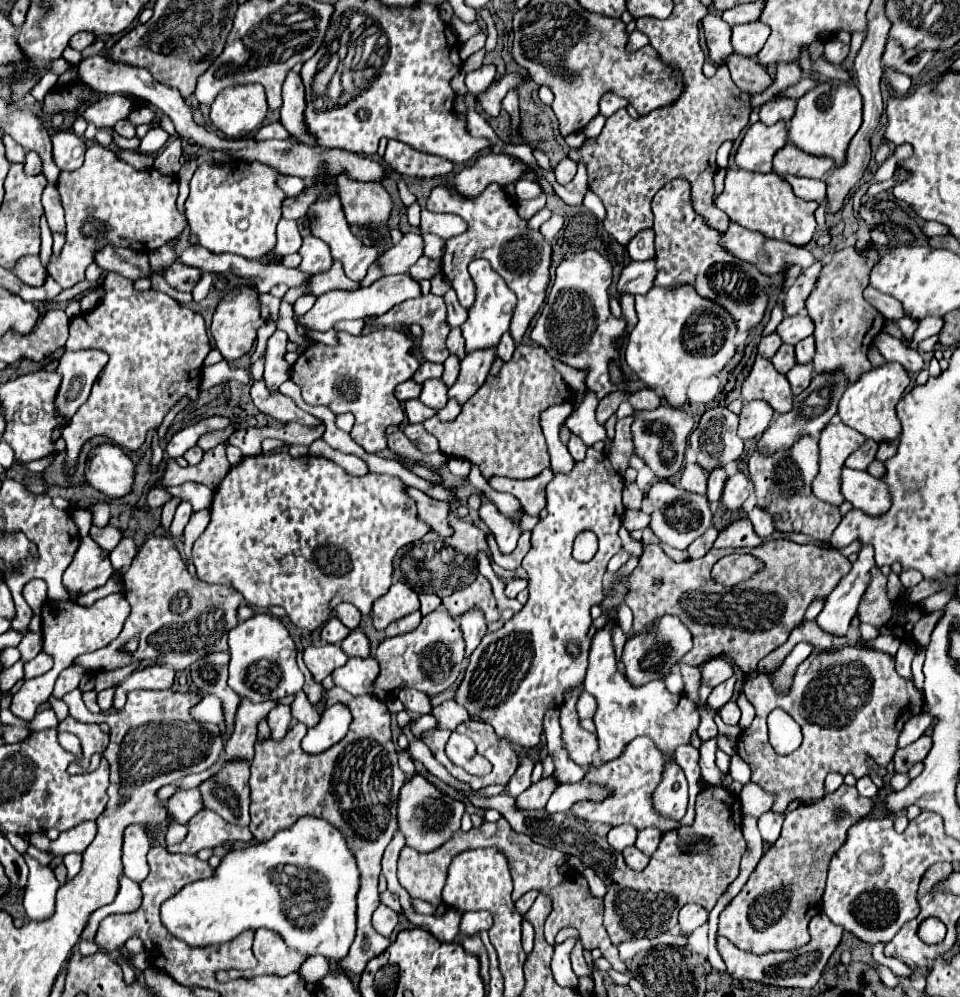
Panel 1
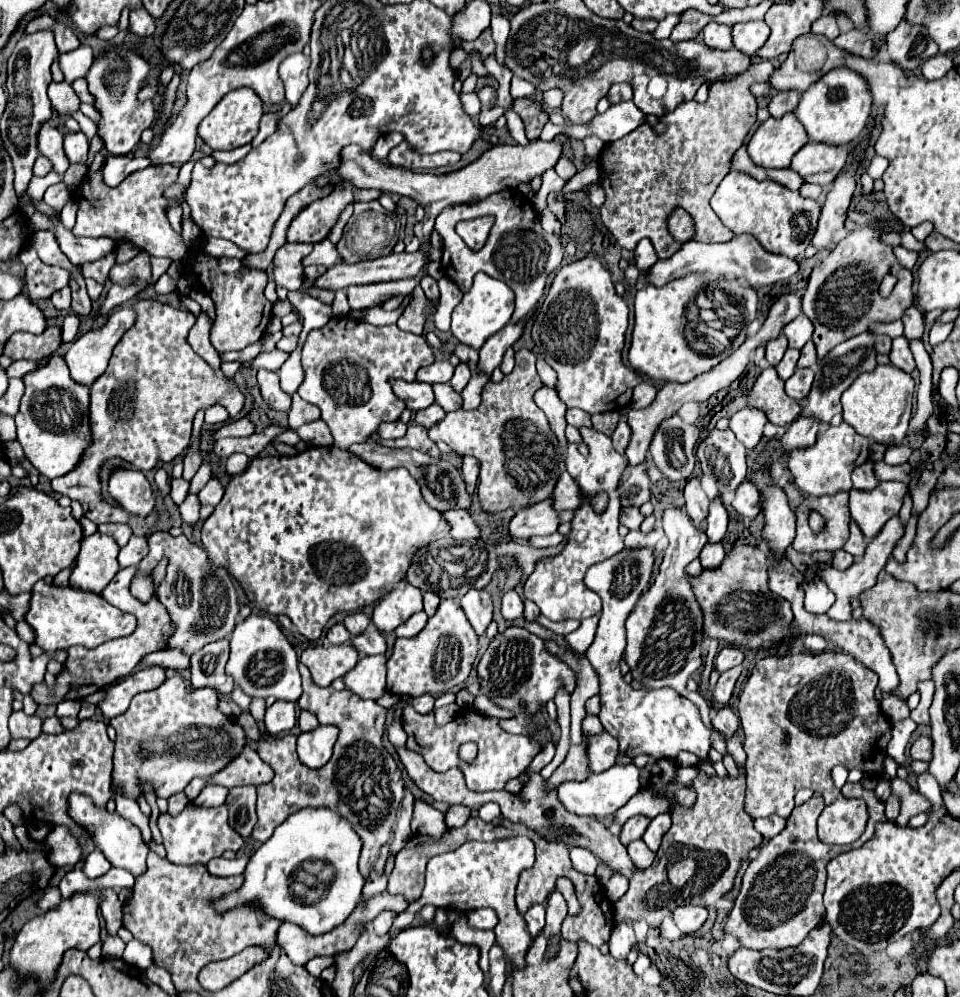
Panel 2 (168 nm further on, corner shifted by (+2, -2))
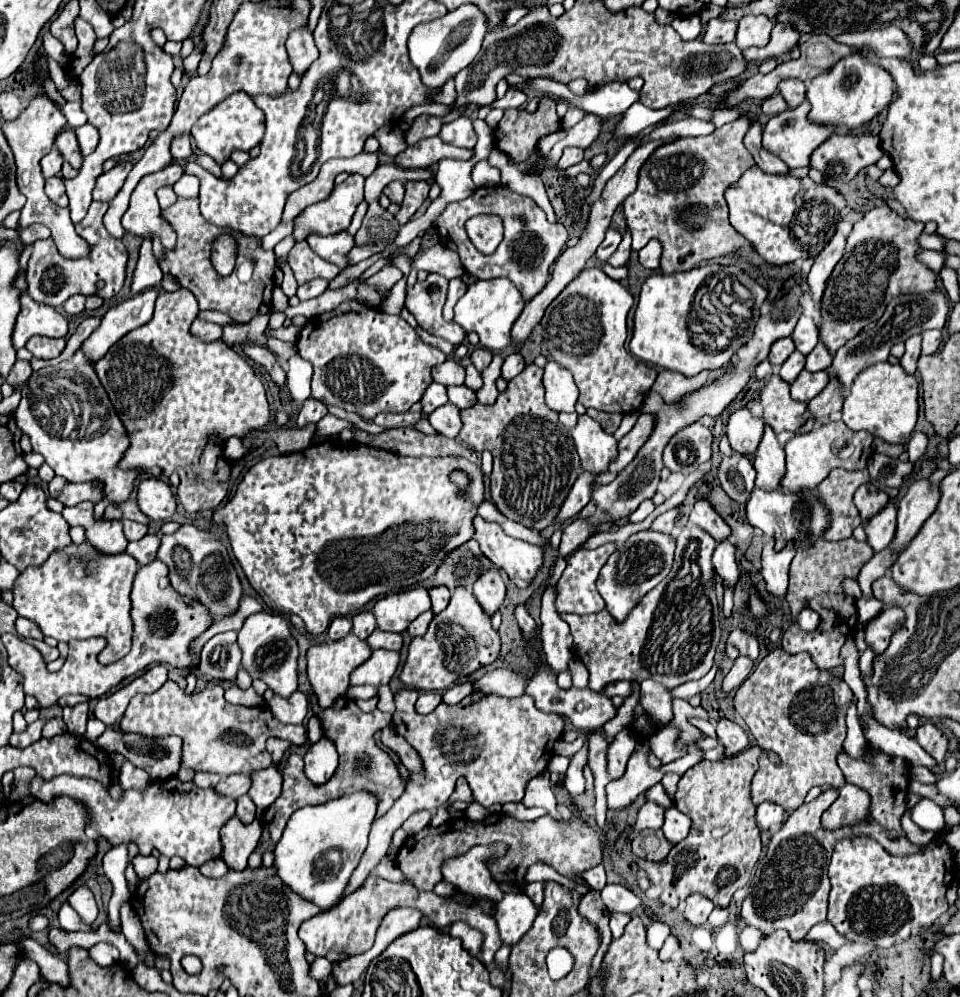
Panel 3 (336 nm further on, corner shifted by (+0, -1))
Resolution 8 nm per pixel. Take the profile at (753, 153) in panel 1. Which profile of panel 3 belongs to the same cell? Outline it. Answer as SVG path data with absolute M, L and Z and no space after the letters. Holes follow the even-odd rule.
M803 102L801 106L797 106L795 110L785 110L773 118L769 118L769 122L763 128L763 148L769 150L771 154L779 156L789 168L801 168L801 166L809 166L809 156L811 152L823 144L829 134L833 132L831 126L821 126L821 124L813 124L807 120L807 112L809 112L809 102Z

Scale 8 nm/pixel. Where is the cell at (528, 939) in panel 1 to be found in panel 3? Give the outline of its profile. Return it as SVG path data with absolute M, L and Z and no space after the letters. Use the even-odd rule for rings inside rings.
M531 882L525 886L525 894L533 900L533 904L537 908L541 908L543 904L543 882Z

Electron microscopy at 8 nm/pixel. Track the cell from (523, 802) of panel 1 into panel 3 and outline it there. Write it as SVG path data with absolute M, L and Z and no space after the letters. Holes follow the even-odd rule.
M593 732L589 736L589 752L587 752L587 766L591 768L593 776L595 776L595 820L599 824L599 828L603 830L606 824L607 802L605 802L605 786L609 782L607 776L607 740L601 732Z

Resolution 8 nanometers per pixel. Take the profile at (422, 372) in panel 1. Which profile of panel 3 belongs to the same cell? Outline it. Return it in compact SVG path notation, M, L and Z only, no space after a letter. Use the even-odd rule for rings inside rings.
M447 358L443 364L433 368L433 380L443 384L443 386L453 386L453 384L463 384L465 370L455 358Z

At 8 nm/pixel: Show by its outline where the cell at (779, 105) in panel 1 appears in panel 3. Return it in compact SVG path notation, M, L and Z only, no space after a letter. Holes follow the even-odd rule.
M783 80L779 84L779 94L785 98L787 108L797 108L805 100L805 84L801 80Z

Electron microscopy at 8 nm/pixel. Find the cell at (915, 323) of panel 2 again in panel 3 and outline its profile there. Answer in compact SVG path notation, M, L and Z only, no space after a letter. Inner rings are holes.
M923 330L921 332L923 344L921 344L921 352L923 354L935 354L941 346L941 332L939 330Z

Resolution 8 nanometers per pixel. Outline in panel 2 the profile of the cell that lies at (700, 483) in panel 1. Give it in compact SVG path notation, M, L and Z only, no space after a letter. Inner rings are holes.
M691 479L685 487L685 509L697 527L703 527L703 523L709 515L709 503L711 503L711 499L701 489L699 479Z

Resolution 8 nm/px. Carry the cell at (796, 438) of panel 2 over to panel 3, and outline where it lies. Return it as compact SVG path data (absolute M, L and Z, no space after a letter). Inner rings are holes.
M831 378L831 382L825 386L825 390L821 390L821 394L817 394L815 398L809 400L807 410L809 410L809 416L815 418L817 424L821 424L823 418L829 418L831 412L841 408L841 402L843 402L841 386L835 378Z

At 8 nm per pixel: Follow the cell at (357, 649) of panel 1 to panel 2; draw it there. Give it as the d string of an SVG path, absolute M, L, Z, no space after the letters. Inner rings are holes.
M369 625L367 631L363 631L361 635L357 635L353 639L353 645L361 655L379 655L387 651L387 641L383 633L379 633L373 625Z

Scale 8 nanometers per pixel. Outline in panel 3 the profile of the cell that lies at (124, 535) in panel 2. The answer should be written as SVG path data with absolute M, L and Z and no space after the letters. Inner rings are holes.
M123 520L121 524L123 524L123 532L125 532L127 540L139 540L141 536L147 534L145 524L137 524L137 522L131 522L131 520Z

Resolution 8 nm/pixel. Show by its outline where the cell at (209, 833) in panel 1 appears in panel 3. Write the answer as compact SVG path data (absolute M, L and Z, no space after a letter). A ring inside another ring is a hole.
M39 776L31 782L29 790L41 802L53 802L53 798L73 798L87 808L87 828L93 828L101 838L105 838L111 846L131 844L135 842L139 854L147 856L153 848L171 858L173 854L181 856L191 866L203 866L205 862L219 858L223 852L221 844L221 828L235 814L235 800L221 798L215 790L195 788L193 782L181 784L175 778L153 782L145 794L125 790L123 800L115 802L109 798L107 788L91 778L73 778L73 776L57 776L51 782L41 780Z

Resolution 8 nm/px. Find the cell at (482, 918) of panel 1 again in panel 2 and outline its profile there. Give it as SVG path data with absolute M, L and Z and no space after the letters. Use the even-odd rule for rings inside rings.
M475 909L467 913L471 927L475 929L493 929L497 925L497 915L491 909Z

